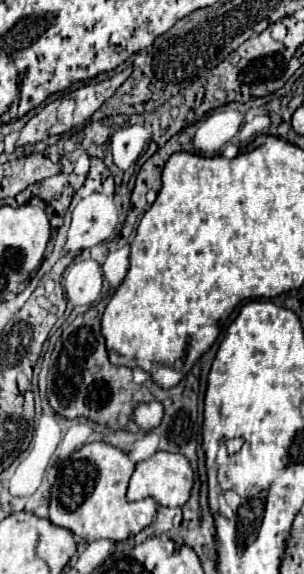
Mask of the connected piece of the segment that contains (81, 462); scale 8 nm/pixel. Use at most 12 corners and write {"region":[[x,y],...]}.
{"region":[[89,443],[57,469],[49,519],[87,543],[145,529],[153,499],[129,503],[135,463]]}

